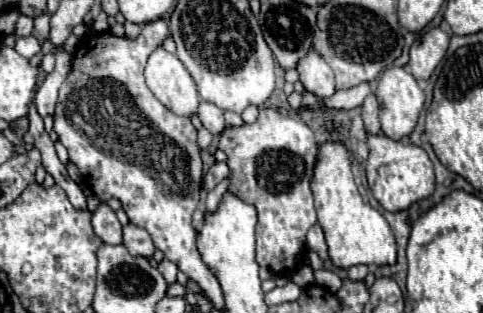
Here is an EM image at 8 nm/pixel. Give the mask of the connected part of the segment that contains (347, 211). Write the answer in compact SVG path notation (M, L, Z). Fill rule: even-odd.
M341 142L323 144L315 164L311 190L315 198L317 222L325 232L329 258L333 266L349 270L351 266L393 266L397 262L397 244L393 232L381 212L363 202L351 174L351 154Z

